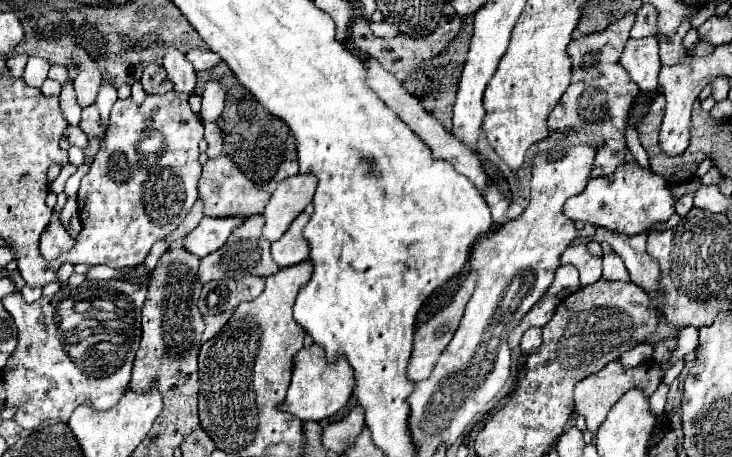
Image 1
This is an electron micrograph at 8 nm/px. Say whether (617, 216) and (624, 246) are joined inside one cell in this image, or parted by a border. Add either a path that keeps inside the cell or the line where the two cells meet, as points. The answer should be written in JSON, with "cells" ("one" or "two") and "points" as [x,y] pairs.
{"cells":"two","points":[[595,226],[603,227],[609,229],[610,231],[613,231],[614,233],[621,233],[622,235],[646,235]]}

